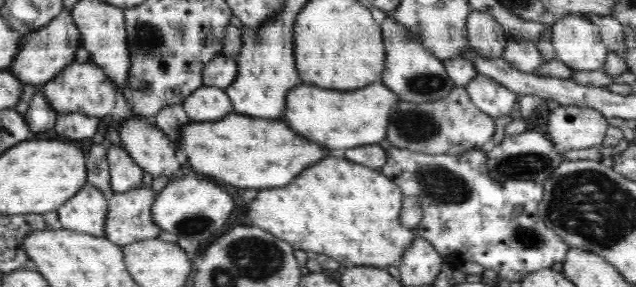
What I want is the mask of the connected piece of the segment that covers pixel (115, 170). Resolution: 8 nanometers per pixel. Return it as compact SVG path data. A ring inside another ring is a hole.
M110 144L107 148L107 159L114 193L126 193L142 186L144 171L123 146Z

